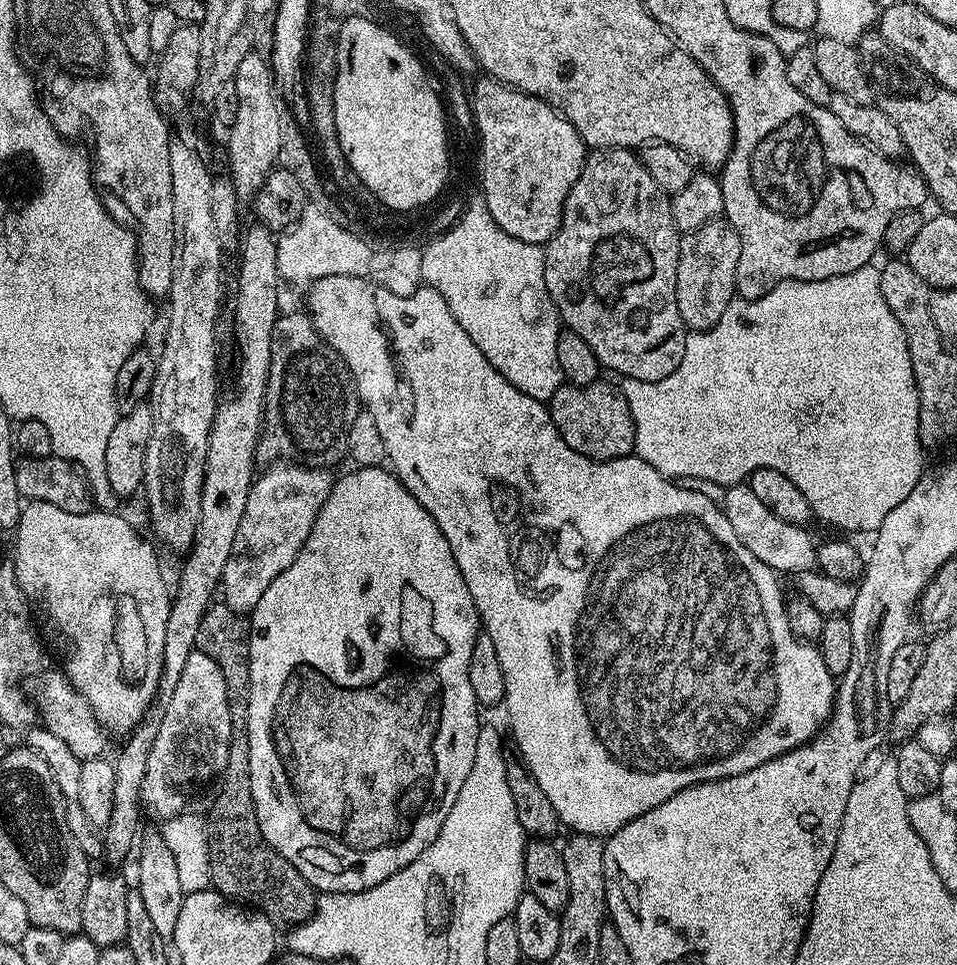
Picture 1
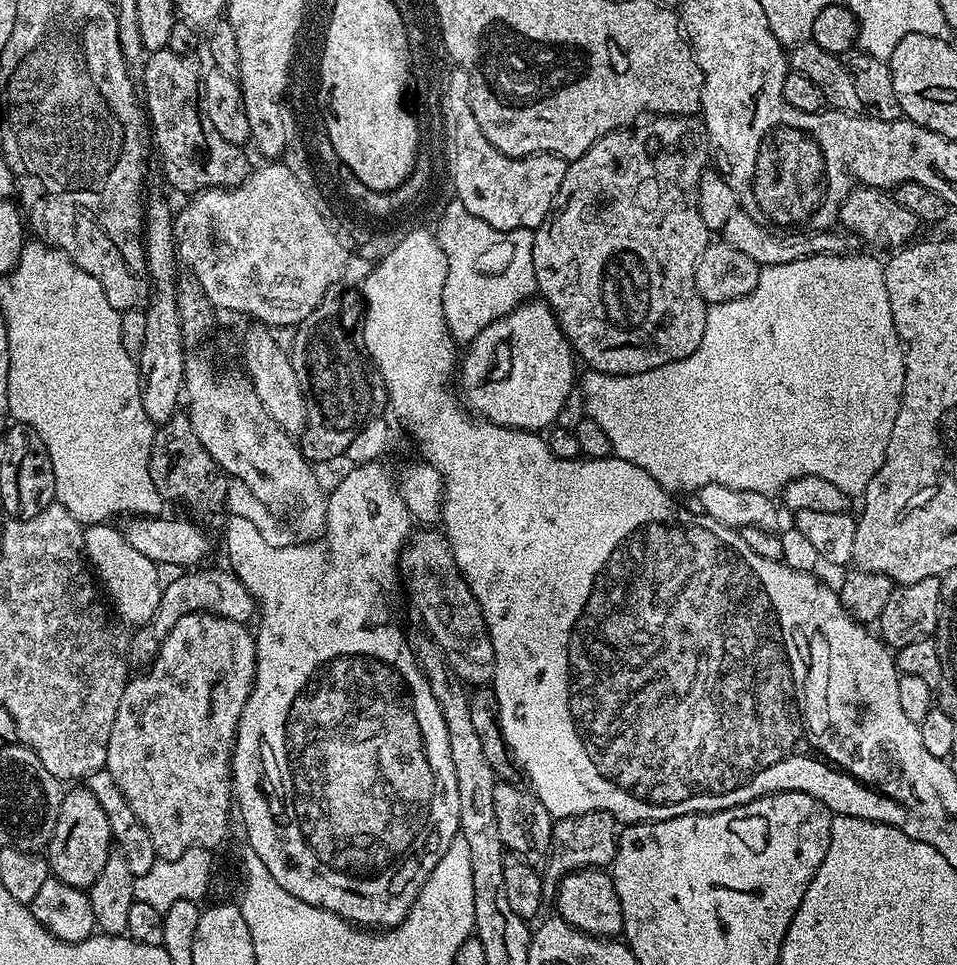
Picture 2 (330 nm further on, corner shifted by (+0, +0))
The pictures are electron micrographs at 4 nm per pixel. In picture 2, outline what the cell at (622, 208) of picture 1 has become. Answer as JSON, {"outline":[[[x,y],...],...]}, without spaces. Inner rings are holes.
{"outline":[[[653,115],[640,123],[606,133],[601,140],[594,142],[594,146],[590,146],[590,150],[586,150],[586,154],[582,154],[577,160],[569,163],[566,178],[562,178],[562,186],[558,190],[552,211],[549,212],[547,220],[543,220],[534,232],[532,253],[539,295],[543,303],[552,309],[552,313],[560,324],[560,329],[572,344],[573,353],[583,363],[585,360],[592,367],[589,369],[593,373],[606,376],[642,374],[646,370],[666,366],[670,362],[678,362],[694,354],[694,350],[698,350],[698,342],[702,342],[702,334],[706,330],[706,314],[709,309],[709,305],[705,304],[704,299],[698,294],[694,282],[696,263],[698,258],[702,258],[702,250],[706,250],[710,242],[706,222],[702,222],[702,214],[698,214],[698,182],[702,178],[704,169],[710,164],[710,149],[704,125],[696,116]]]}

